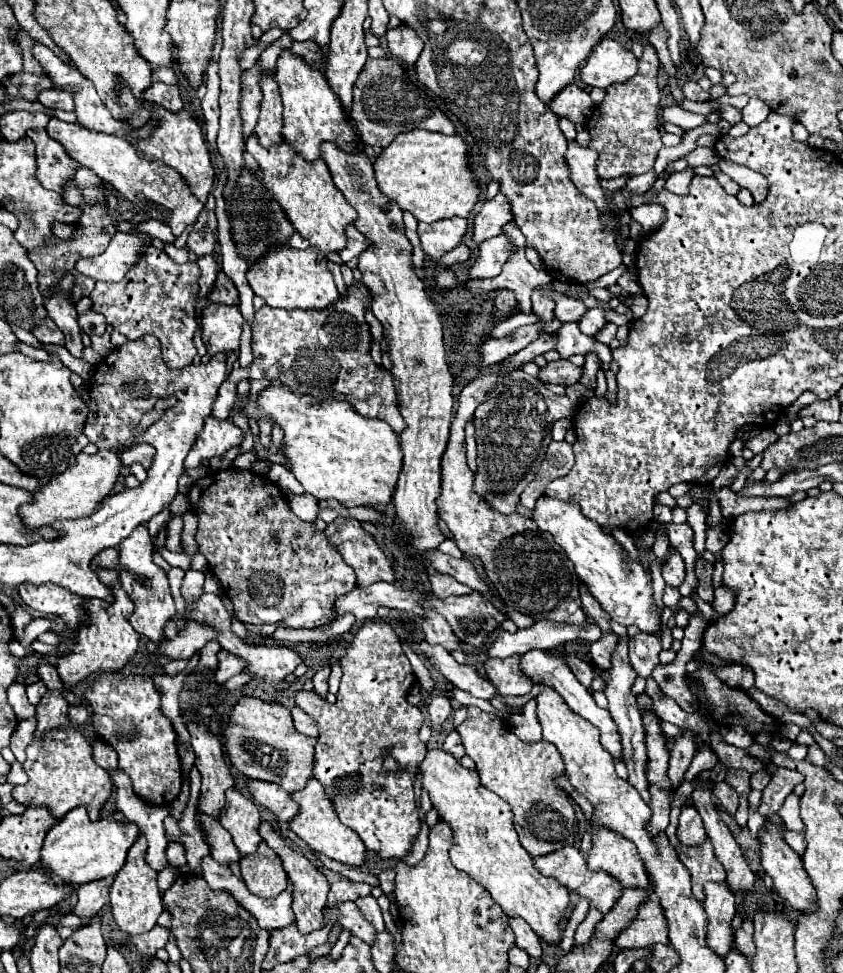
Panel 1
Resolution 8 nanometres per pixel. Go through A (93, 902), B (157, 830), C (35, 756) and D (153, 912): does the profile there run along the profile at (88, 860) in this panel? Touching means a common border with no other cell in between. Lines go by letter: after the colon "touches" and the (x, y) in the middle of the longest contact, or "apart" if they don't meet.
A: touches (94, 880)
B: touches (134, 824)
C: touches (86, 813)
D: touches (126, 854)

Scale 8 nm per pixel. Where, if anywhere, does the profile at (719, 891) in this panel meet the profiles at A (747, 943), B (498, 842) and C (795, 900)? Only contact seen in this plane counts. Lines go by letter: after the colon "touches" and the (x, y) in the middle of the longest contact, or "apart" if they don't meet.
A: touches (734, 941)
B: apart
C: apart

